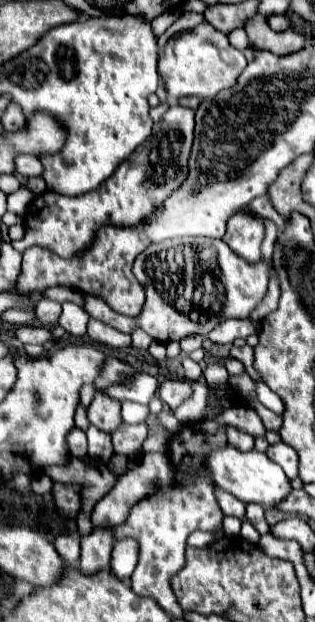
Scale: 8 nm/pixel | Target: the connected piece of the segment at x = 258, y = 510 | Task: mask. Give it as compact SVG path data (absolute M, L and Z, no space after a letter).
M248 504L248 506L246 506L246 518L248 518L248 522L250 522L260 534L266 534L266 532L270 530L270 526L268 526L266 520L264 520L264 508L262 508L262 506L258 506L258 504Z

